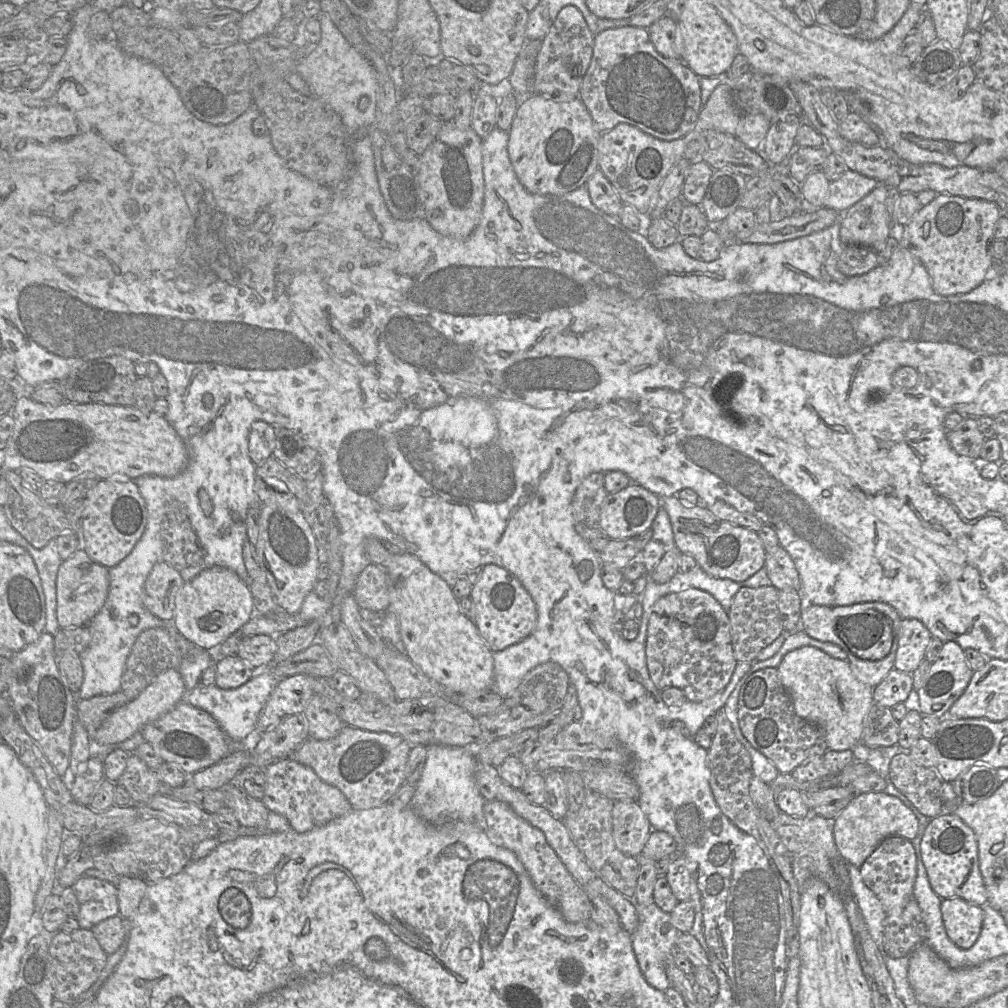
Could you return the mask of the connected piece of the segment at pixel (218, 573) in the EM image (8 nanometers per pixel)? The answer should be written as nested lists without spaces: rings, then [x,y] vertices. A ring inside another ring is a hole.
[[[213,566],[184,582],[176,596],[174,625],[186,639],[204,650],[210,650],[237,633],[254,613],[249,584],[233,570]]]

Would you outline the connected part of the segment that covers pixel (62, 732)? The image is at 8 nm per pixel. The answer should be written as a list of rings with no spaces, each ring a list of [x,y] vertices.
[[[45,631],[37,641],[19,652],[11,653],[9,658],[11,676],[4,695],[10,700],[24,730],[62,778],[70,763],[73,726],[77,717],[77,698],[59,673],[54,636]]]

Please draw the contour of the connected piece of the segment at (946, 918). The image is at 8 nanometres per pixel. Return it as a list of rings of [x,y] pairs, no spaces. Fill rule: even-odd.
[[[954,897],[941,901],[941,913],[949,939],[961,949],[972,947],[983,925],[981,906]]]

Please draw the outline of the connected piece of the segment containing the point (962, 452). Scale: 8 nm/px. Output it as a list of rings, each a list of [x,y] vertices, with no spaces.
[[[967,417],[956,430],[946,432],[946,438],[957,455],[969,460],[978,460],[986,440],[974,417]]]

